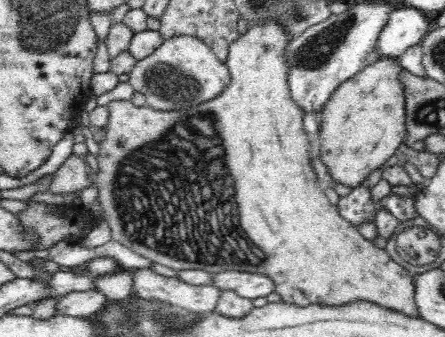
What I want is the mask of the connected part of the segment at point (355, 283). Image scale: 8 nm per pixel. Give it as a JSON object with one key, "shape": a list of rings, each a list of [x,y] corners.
{"shape":[[[265,17],[265,19],[249,23],[247,31],[239,34],[228,47],[229,53],[225,64],[229,68],[229,85],[225,86],[218,97],[193,108],[162,111],[147,105],[134,107],[131,101],[111,101],[106,106],[108,110],[107,139],[100,144],[99,175],[93,174],[92,177],[92,185],[99,187],[99,195],[96,199],[99,199],[105,216],[100,218],[99,214],[88,213],[93,216],[93,220],[96,220],[96,224],[102,219],[109,224],[113,232],[113,240],[139,255],[152,259],[155,264],[160,263],[165,267],[178,270],[200,269],[215,274],[227,270],[264,273],[274,281],[276,285],[274,290],[282,295],[283,302],[295,305],[305,306],[311,303],[343,305],[353,299],[367,300],[411,317],[419,317],[414,300],[414,276],[409,275],[409,271],[397,264],[384,249],[377,248],[371,240],[367,240],[350,221],[341,217],[337,208],[330,204],[325,191],[319,188],[319,180],[310,155],[310,140],[304,131],[305,112],[297,106],[289,89],[290,65],[286,57],[286,49],[293,37],[282,25],[281,20],[274,19],[274,17]]]}

